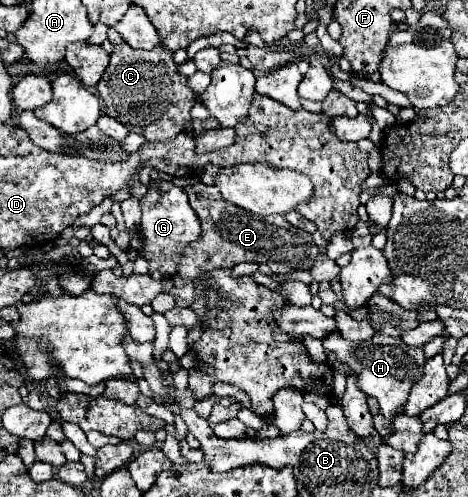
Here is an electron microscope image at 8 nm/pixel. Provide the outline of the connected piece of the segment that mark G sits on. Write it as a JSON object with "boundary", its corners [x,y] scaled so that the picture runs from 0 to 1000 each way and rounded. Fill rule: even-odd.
{"boundary":[[[365,364],[318,376],[314,392],[301,400],[301,449],[297,473],[306,477],[306,497],[297,513],[314,521],[318,549],[340,545],[348,557],[365,557],[378,549],[378,529],[391,513],[400,489],[421,485],[429,477],[429,449],[400,404],[400,388],[387,376],[374,376]]]}

